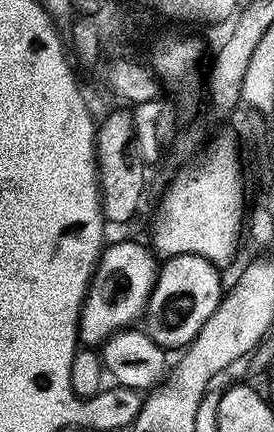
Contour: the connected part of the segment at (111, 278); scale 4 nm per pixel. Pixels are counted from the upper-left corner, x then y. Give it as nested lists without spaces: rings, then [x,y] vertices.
[[[117,240],[102,247],[77,319],[77,335],[82,345],[99,346],[113,333],[142,319],[149,289],[159,271],[158,257],[146,245],[145,248],[133,240]]]

